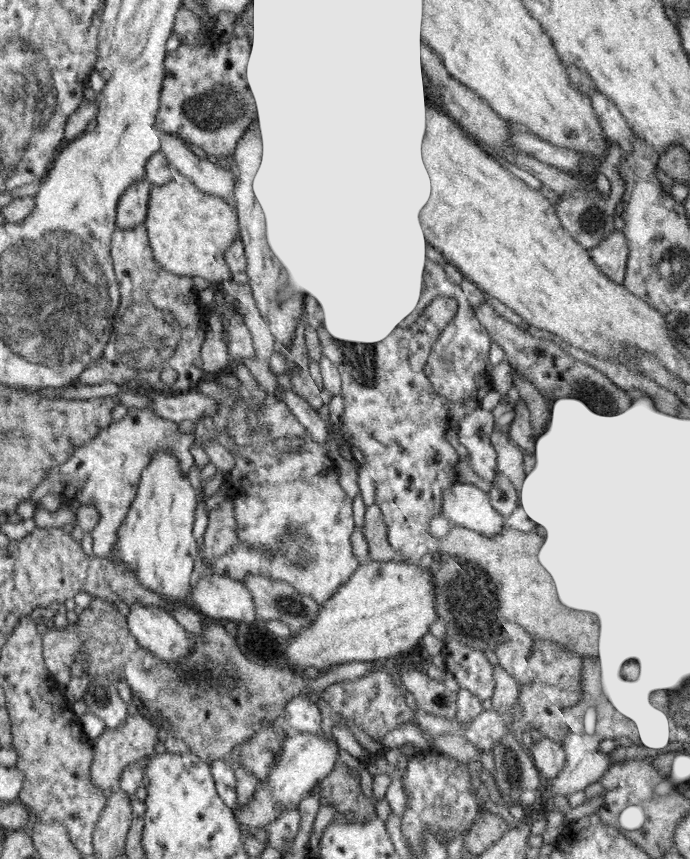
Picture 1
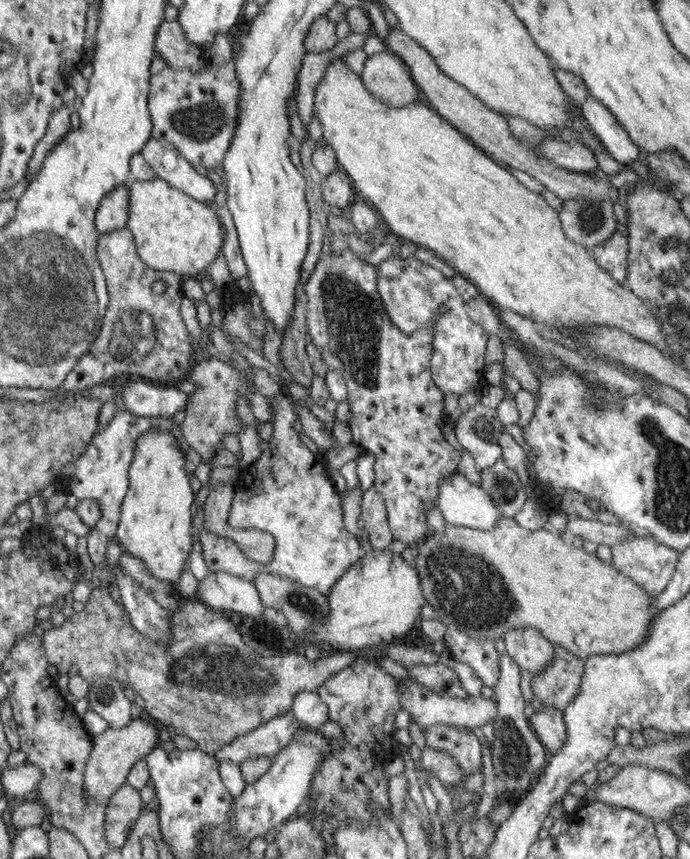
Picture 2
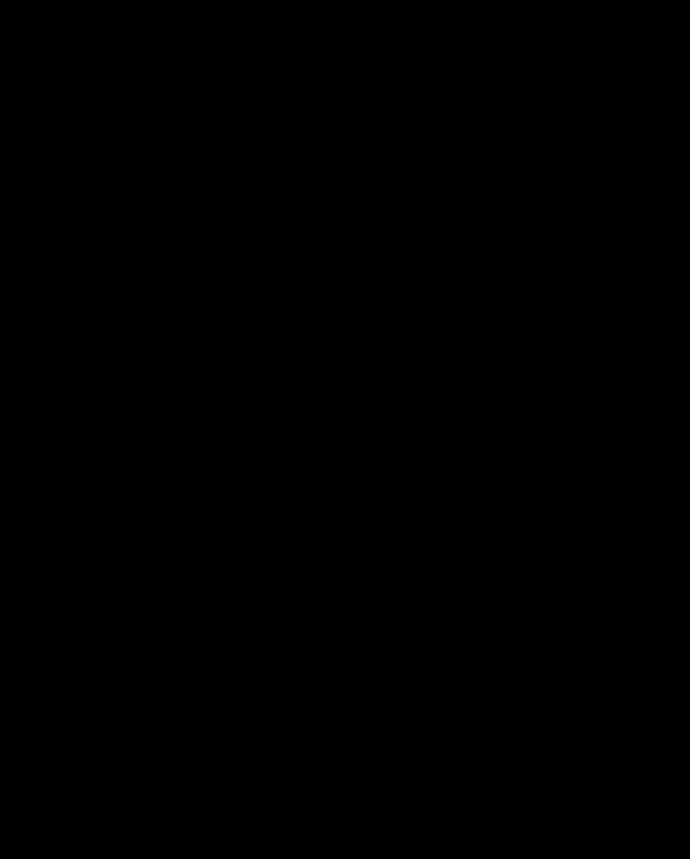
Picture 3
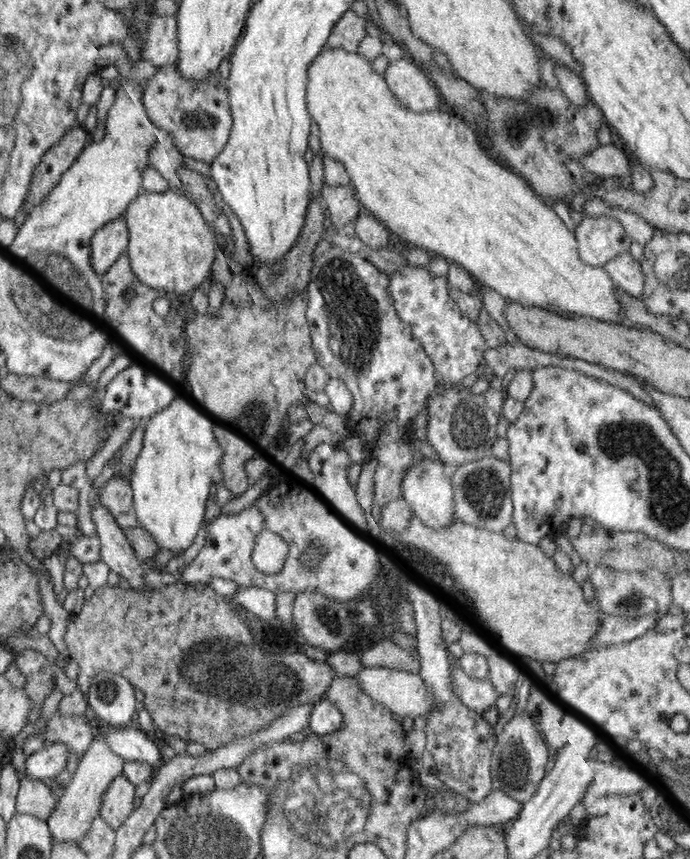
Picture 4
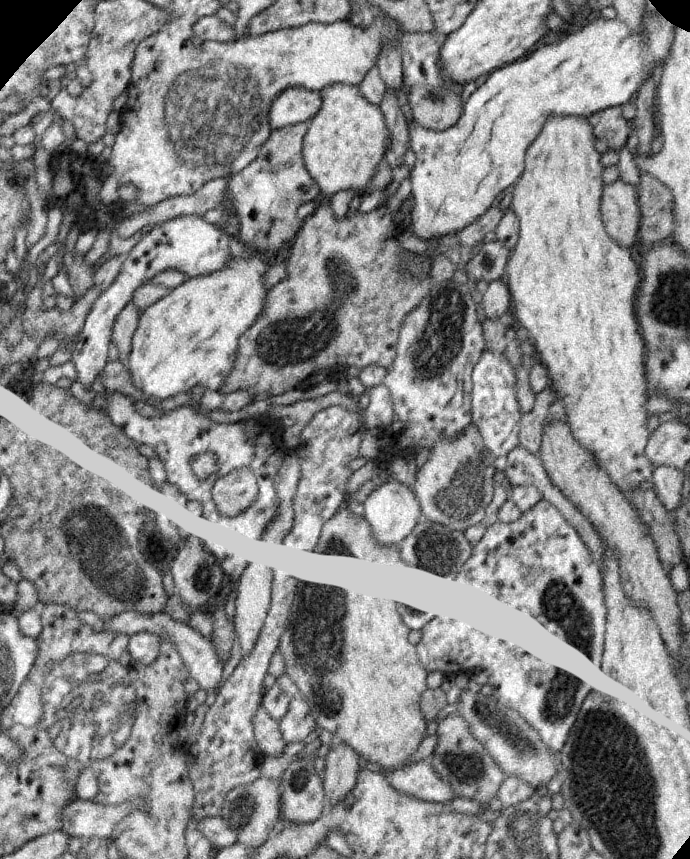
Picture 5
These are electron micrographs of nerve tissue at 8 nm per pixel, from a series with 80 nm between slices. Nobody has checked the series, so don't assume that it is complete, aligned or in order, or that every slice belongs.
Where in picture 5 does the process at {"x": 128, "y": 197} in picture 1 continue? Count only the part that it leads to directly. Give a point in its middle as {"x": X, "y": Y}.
{"x": 300, "y": 106}

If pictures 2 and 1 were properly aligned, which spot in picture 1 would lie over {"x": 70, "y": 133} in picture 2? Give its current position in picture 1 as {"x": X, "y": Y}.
{"x": 90, "y": 134}

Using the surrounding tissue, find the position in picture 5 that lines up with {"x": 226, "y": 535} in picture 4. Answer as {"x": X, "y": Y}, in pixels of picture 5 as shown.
{"x": 183, "y": 421}

